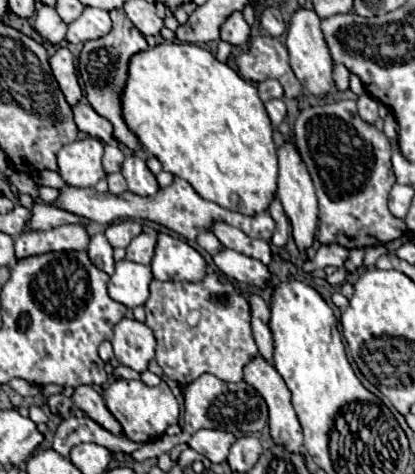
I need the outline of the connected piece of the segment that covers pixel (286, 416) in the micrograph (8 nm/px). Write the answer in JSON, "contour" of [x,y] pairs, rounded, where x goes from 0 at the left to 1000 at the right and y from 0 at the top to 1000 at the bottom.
{"contour":[[[619,745],[586,774],[586,800],[600,812],[610,812],[634,833],[634,842],[643,846],[643,859],[648,859],[648,901],[653,901],[653,918],[658,918],[663,935],[677,935],[696,951],[716,951],[716,956],[735,960],[730,926],[725,926],[725,897],[716,892],[716,876],[706,867],[706,854],[701,854],[701,829],[696,829],[696,821],[692,821],[692,812],[682,804],[682,795],[667,787],[667,778],[648,762],[639,762],[629,745]]]}

